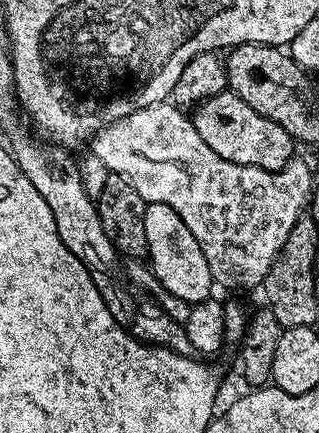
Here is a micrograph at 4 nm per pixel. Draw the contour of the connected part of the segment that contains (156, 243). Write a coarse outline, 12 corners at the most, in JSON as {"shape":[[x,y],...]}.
{"shape":[[170,206],[144,213],[149,267],[190,305],[215,284],[191,229]]}

